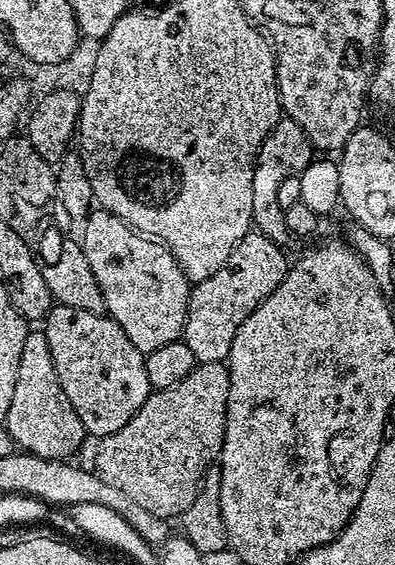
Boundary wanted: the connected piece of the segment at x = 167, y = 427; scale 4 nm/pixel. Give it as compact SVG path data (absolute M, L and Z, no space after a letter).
M202 362L183 380L179 380L179 384L153 390L143 408L139 408L139 412L135 412L135 416L119 428L119 432L111 432L111 436L96 443L97 455L92 463L96 474L103 484L111 484L111 488L124 492L130 500L135 500L135 504L147 508L147 512L155 512L155 516L166 520L180 519L187 508L195 504L205 470L220 459L230 388L229 368L225 362Z

